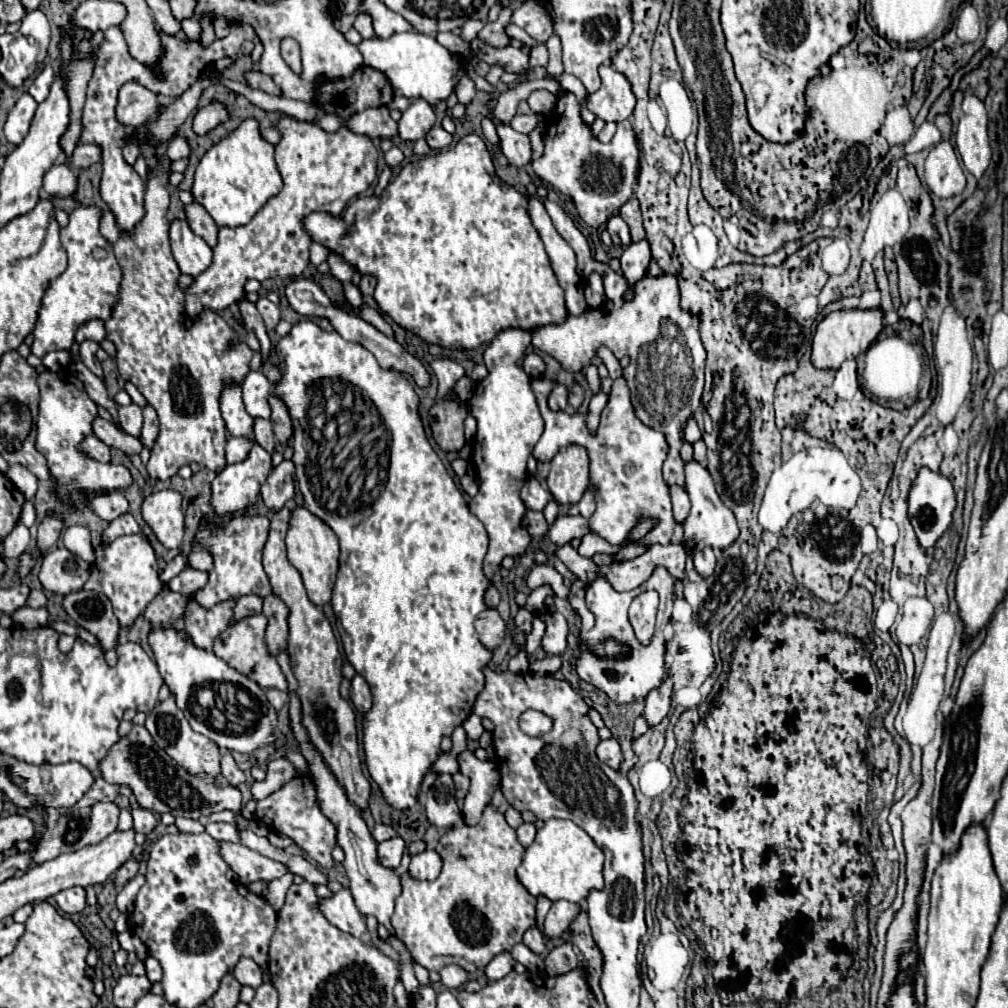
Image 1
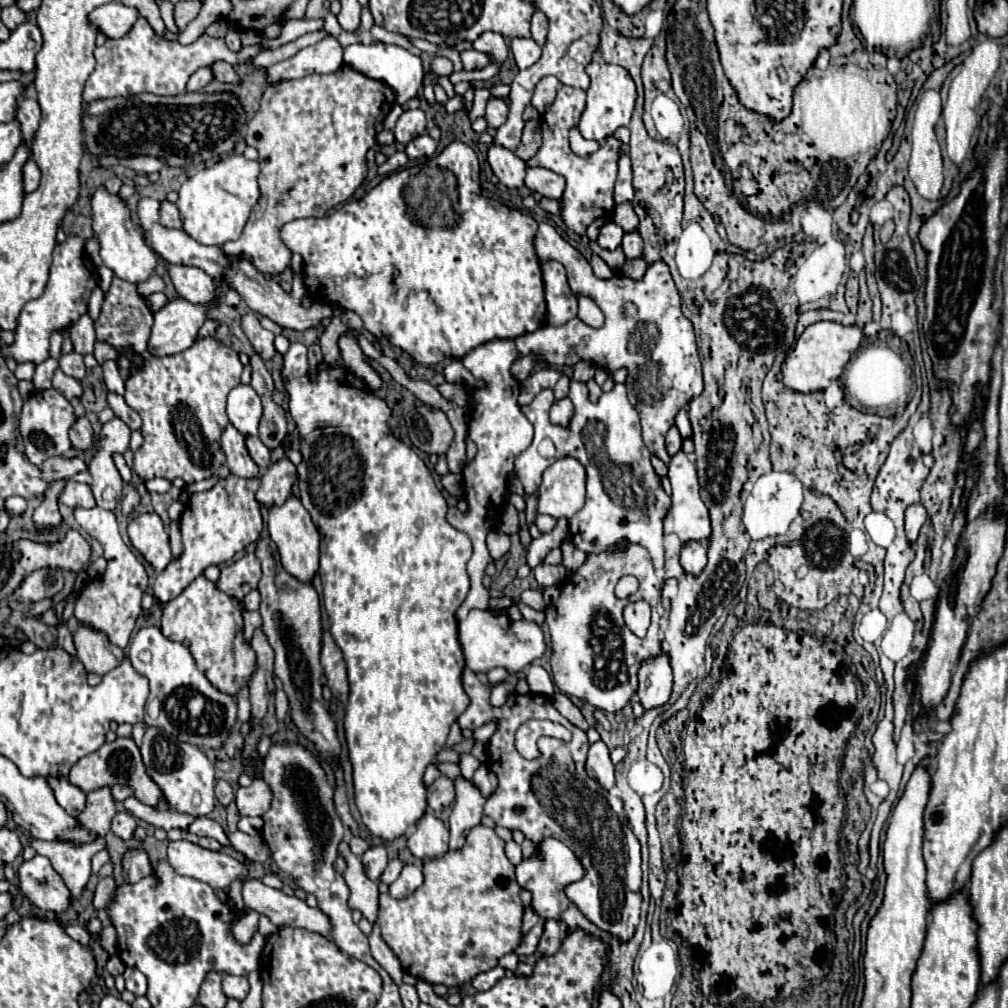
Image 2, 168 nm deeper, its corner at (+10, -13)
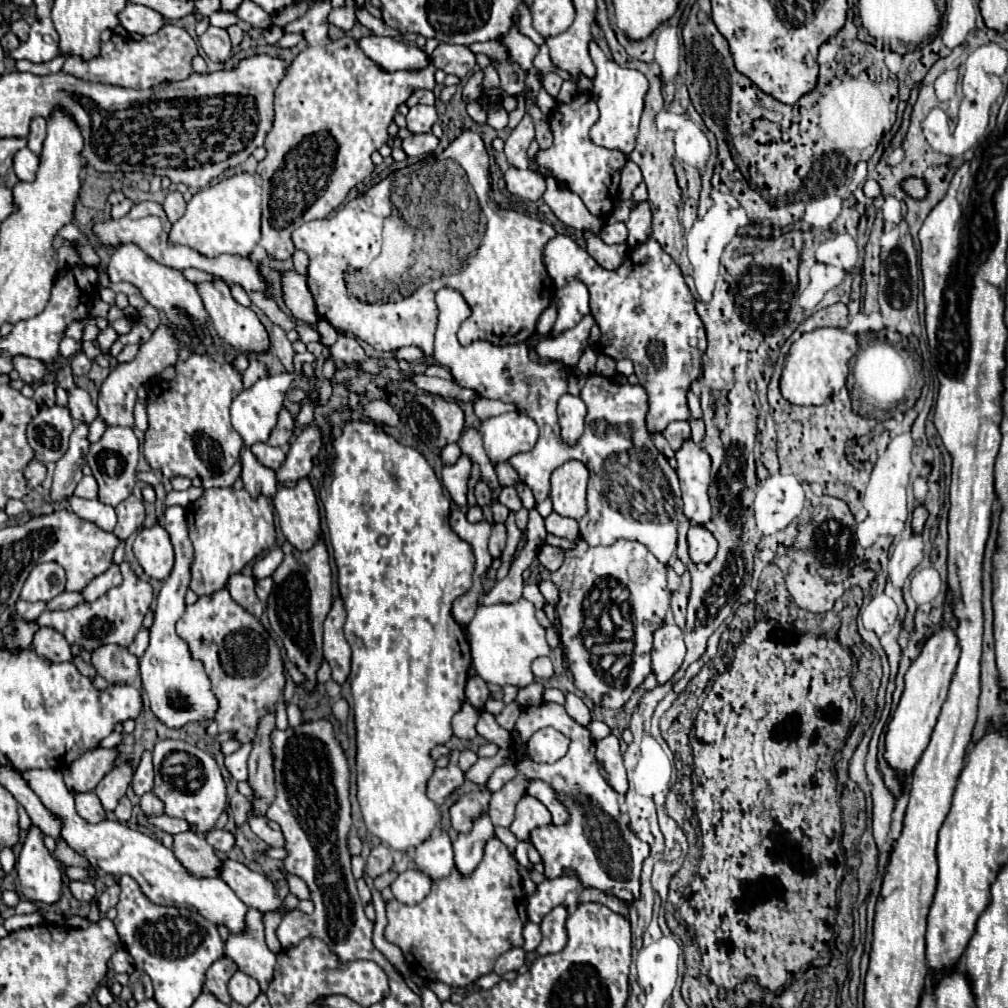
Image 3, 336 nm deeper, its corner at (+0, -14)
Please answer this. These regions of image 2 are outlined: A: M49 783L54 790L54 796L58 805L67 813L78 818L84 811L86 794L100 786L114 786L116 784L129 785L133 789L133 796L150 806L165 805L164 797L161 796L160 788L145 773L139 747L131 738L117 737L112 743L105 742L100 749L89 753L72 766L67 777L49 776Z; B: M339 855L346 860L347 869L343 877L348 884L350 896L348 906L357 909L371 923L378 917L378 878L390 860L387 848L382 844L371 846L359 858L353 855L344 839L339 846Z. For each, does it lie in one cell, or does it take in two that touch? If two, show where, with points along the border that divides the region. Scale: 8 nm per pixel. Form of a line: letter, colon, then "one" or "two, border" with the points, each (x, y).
A: two, border (67, 777), (70, 782), (87, 793)
B: two, border (359, 858), (363, 872), (377, 882)

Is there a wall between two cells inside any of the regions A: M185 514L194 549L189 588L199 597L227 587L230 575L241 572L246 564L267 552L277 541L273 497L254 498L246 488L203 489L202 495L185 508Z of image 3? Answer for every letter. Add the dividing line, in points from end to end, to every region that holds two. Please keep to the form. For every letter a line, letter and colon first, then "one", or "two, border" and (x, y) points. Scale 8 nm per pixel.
A: one

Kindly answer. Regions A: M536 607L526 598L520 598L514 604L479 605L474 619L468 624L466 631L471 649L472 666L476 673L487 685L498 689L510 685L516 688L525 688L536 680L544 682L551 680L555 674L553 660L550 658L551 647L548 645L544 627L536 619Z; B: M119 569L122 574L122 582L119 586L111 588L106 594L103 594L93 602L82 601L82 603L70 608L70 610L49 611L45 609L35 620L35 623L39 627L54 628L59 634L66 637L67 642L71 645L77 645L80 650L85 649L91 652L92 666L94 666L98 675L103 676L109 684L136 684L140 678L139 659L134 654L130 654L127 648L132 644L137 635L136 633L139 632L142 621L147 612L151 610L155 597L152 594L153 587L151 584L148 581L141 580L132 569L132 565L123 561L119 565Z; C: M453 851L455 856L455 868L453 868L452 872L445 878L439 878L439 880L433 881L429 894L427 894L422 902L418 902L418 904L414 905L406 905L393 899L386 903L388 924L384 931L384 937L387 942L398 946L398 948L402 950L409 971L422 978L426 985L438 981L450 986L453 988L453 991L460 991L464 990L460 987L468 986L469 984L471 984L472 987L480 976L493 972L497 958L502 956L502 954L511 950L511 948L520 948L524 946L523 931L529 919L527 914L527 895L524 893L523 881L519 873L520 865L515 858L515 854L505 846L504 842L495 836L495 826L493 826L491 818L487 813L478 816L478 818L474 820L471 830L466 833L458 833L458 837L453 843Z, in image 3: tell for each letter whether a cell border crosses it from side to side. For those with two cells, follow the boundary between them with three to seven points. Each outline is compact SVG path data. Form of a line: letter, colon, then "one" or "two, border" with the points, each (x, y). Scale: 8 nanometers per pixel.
A: two, border (549, 656), (540, 656), (531, 664), (530, 669), (536, 679)
B: two, border (126, 649), (121, 645), (106, 643), (99, 645), (92, 652)
C: two, border (494, 836), (483, 846), (482, 857), (470, 873), (464, 874), (455, 868)

